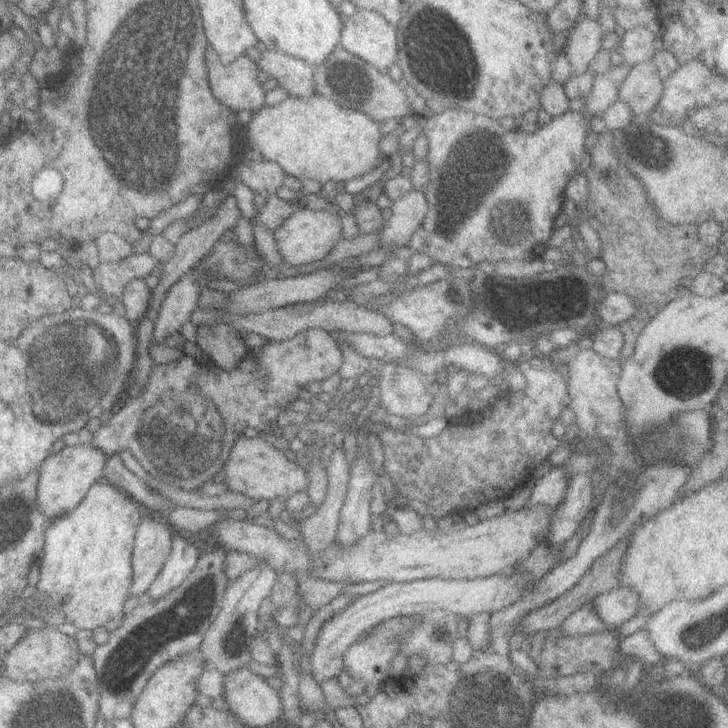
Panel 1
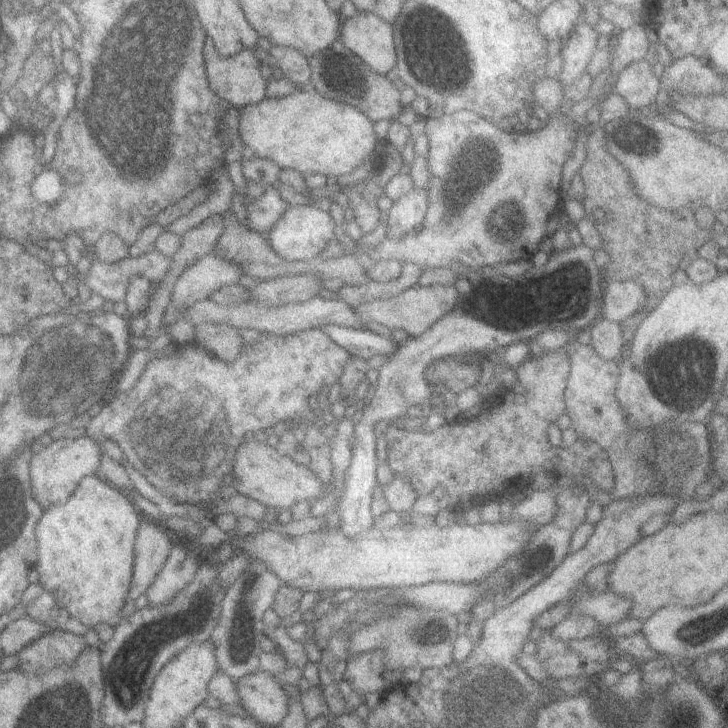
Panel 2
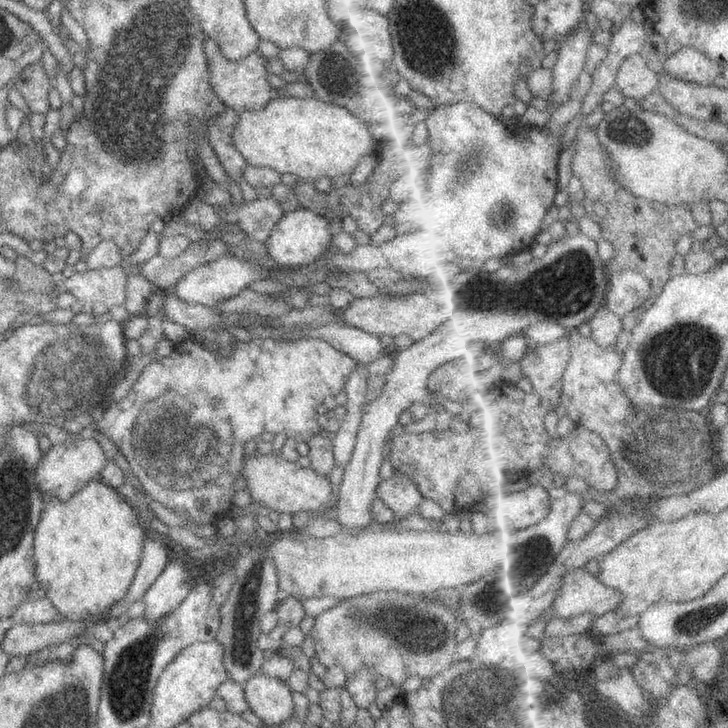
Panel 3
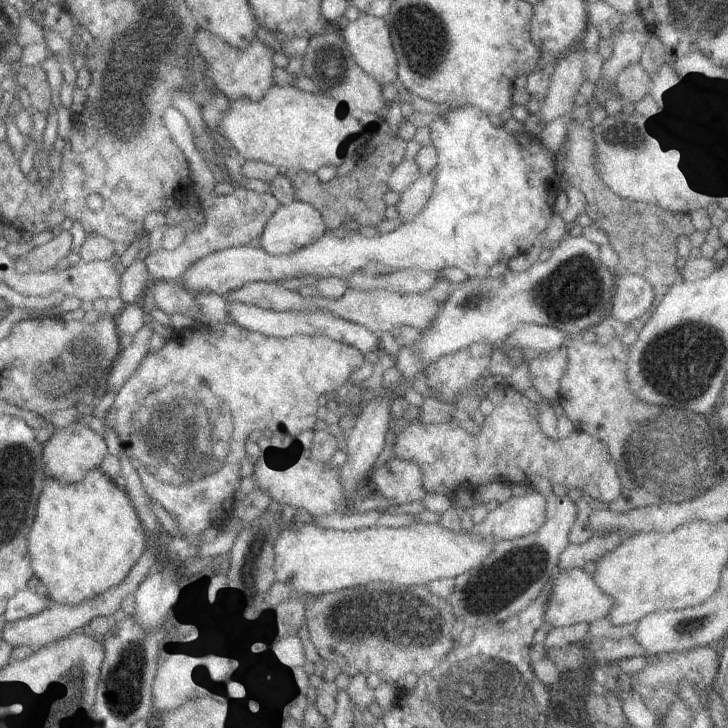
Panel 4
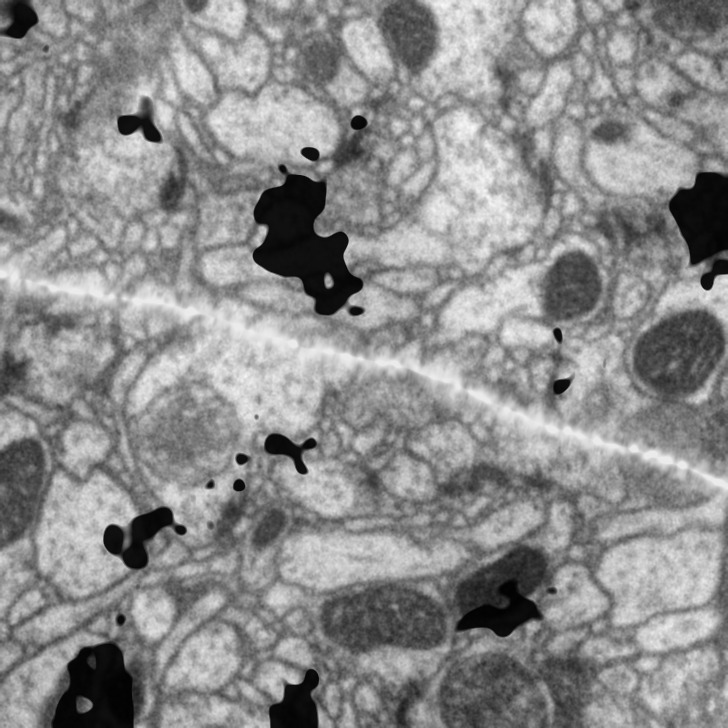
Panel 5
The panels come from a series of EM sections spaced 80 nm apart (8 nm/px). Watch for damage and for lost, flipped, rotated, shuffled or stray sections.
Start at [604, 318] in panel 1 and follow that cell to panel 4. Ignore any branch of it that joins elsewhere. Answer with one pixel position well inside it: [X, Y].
[631, 296]

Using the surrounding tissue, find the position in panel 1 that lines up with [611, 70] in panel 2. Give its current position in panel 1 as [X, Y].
[614, 73]

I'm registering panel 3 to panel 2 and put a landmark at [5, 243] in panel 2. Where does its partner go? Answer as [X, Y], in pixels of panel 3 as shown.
[7, 249]

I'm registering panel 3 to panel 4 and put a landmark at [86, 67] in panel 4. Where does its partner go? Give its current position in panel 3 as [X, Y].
[88, 73]

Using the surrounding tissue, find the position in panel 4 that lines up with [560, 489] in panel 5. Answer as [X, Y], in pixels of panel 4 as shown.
[554, 487]

